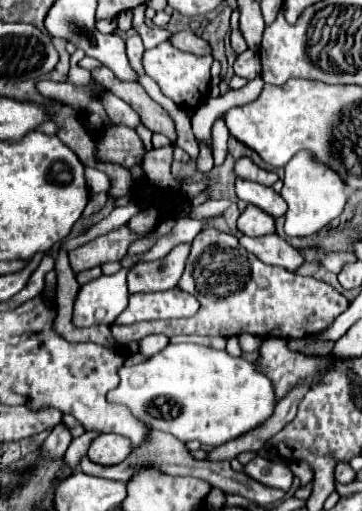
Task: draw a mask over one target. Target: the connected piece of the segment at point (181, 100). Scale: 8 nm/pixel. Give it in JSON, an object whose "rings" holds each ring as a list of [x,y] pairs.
{"rings":[[[168,41],[160,43],[158,47],[144,53],[144,71],[148,77],[152,77],[162,93],[172,99],[178,107],[186,111],[196,111],[206,99],[208,99],[208,85],[210,85],[210,65],[212,55],[194,55],[178,51],[176,47],[170,47]]]}

